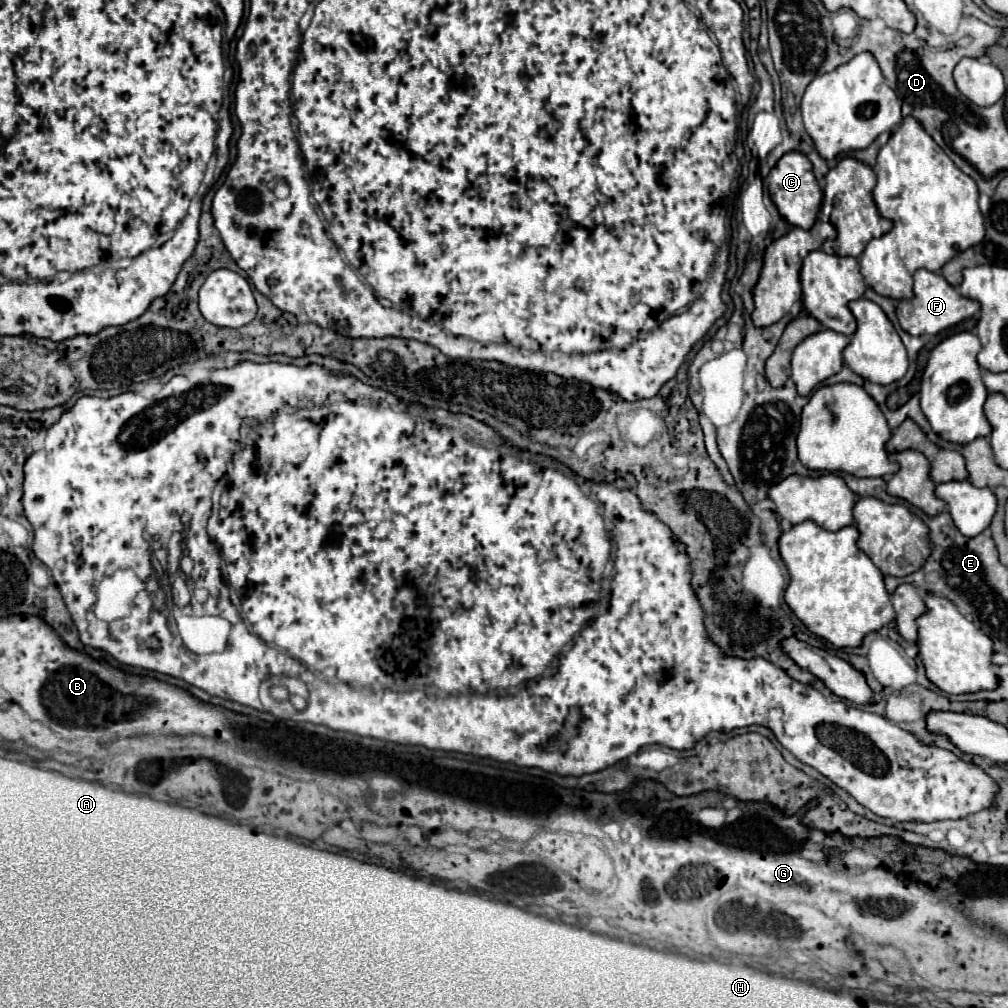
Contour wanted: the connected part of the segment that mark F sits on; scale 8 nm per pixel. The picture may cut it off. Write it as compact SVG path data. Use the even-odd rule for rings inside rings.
M918 269L914 273L914 297L900 301L896 307L896 315L898 315L900 327L906 333L910 333L910 335L936 335L948 327L960 323L962 319L972 317L978 309L980 309L980 305L976 301L962 297L958 293L958 289L952 287L942 275L926 271L926 269Z

